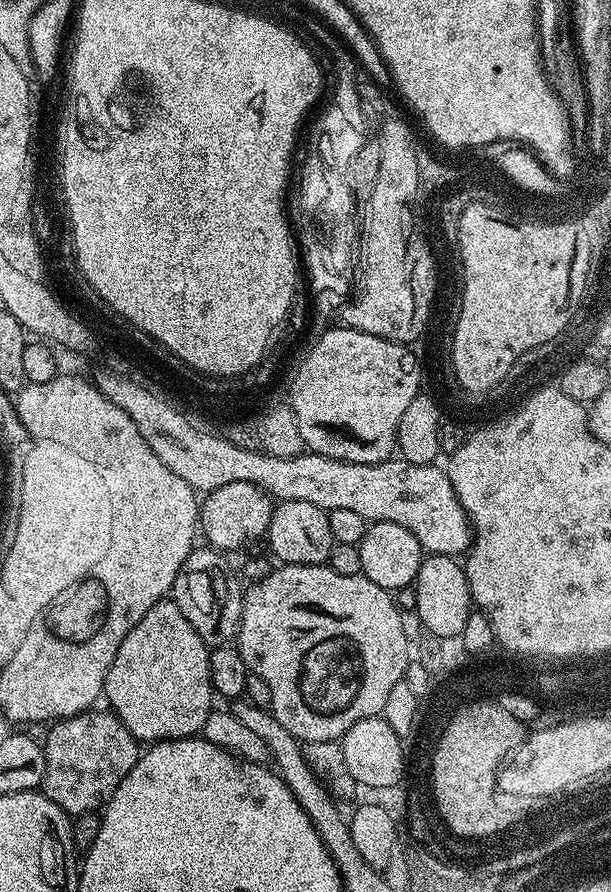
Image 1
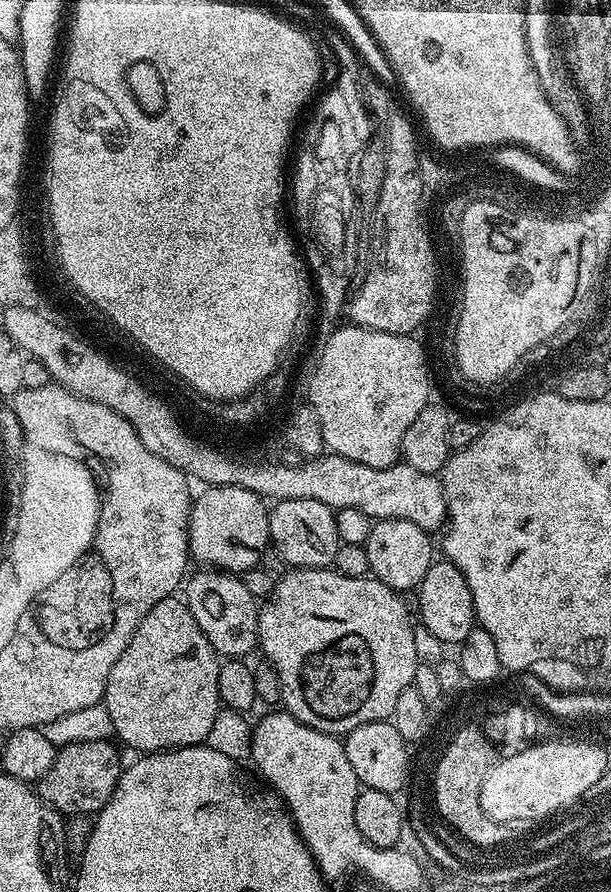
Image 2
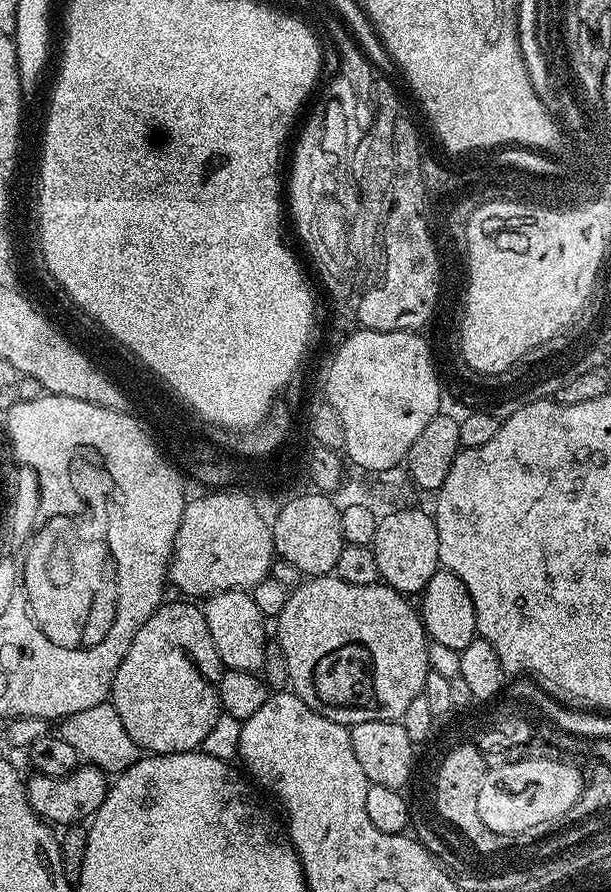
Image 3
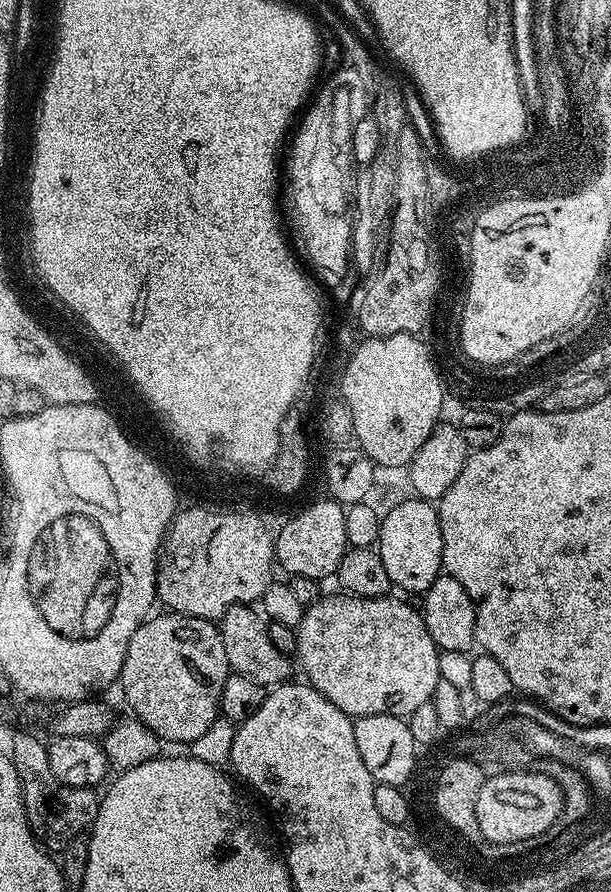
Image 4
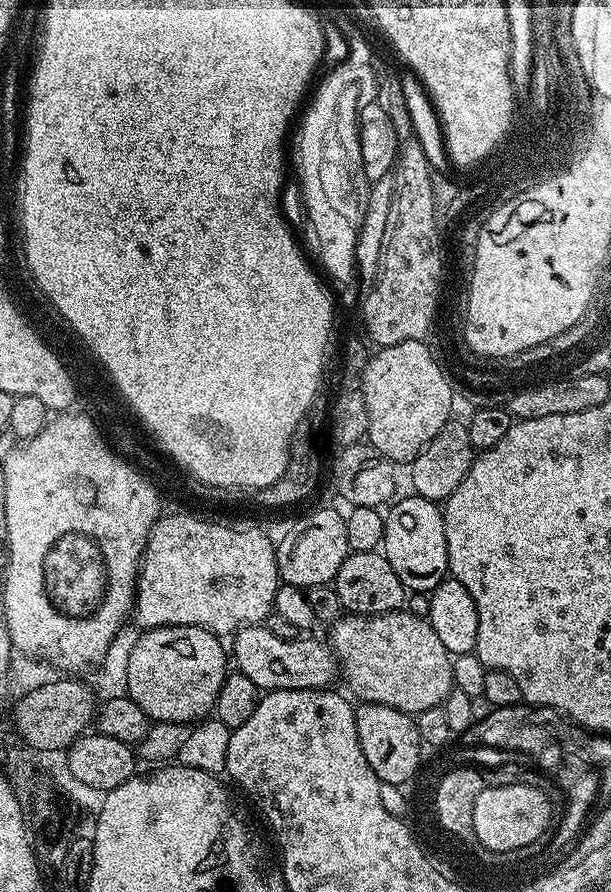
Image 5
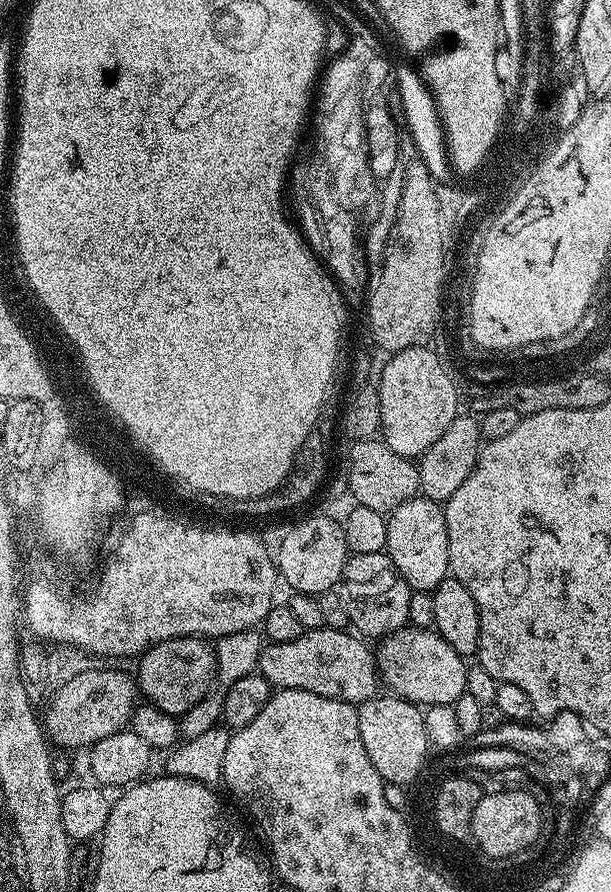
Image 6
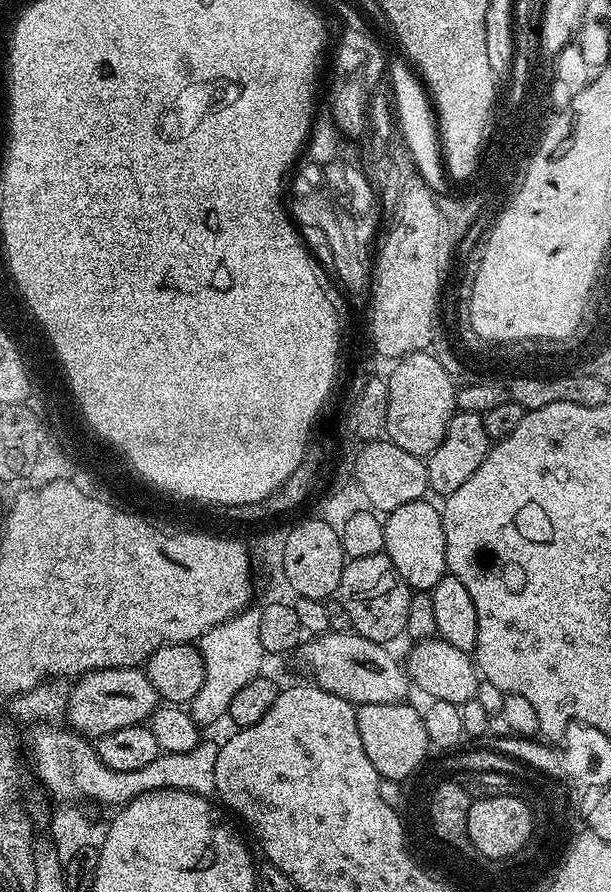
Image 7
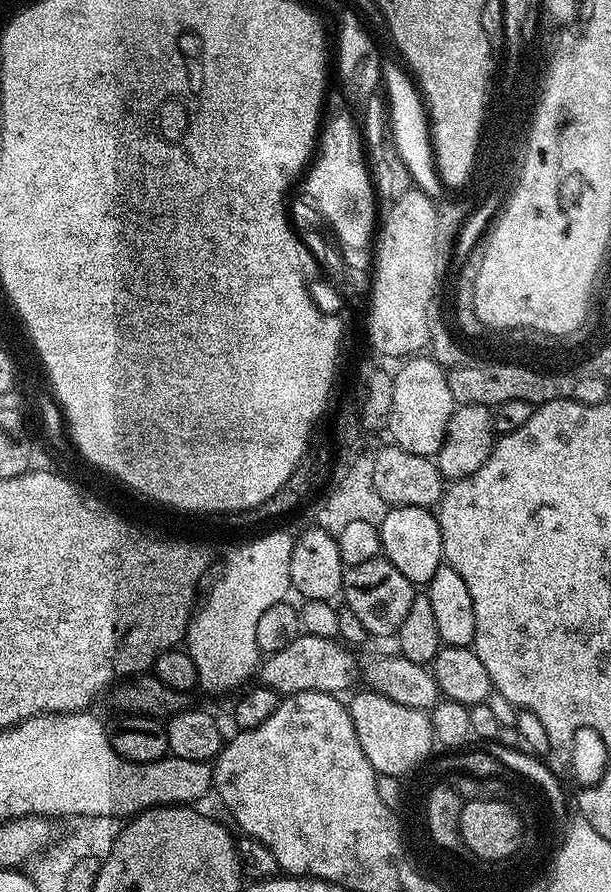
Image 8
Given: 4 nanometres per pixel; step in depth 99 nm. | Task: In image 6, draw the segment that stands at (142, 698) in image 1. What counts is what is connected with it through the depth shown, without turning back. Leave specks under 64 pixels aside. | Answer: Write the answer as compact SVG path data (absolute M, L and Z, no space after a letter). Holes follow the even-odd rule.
M179 636L173 640L164 640L161 644L153 644L139 657L138 663L140 669L134 672L134 676L143 699L177 718L205 700L213 691L212 680L214 684L217 679L213 645L198 636Z

